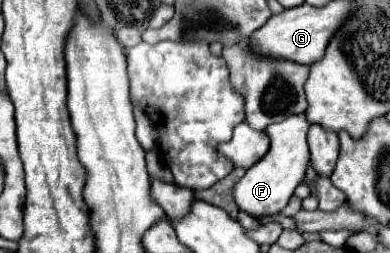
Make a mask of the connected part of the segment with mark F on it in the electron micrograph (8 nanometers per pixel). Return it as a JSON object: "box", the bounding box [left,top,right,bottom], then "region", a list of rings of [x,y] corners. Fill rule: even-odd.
{"box":[234,113,310,217],"region":[[[304,113],[292,115],[284,119],[282,123],[274,123],[266,127],[266,133],[270,137],[270,149],[268,153],[256,161],[246,175],[234,185],[234,199],[236,205],[254,215],[254,217],[264,217],[264,215],[274,215],[280,213],[290,197],[294,195],[294,189],[304,181],[310,157],[308,157],[308,143],[306,143],[306,133],[308,133],[308,119]]]}

